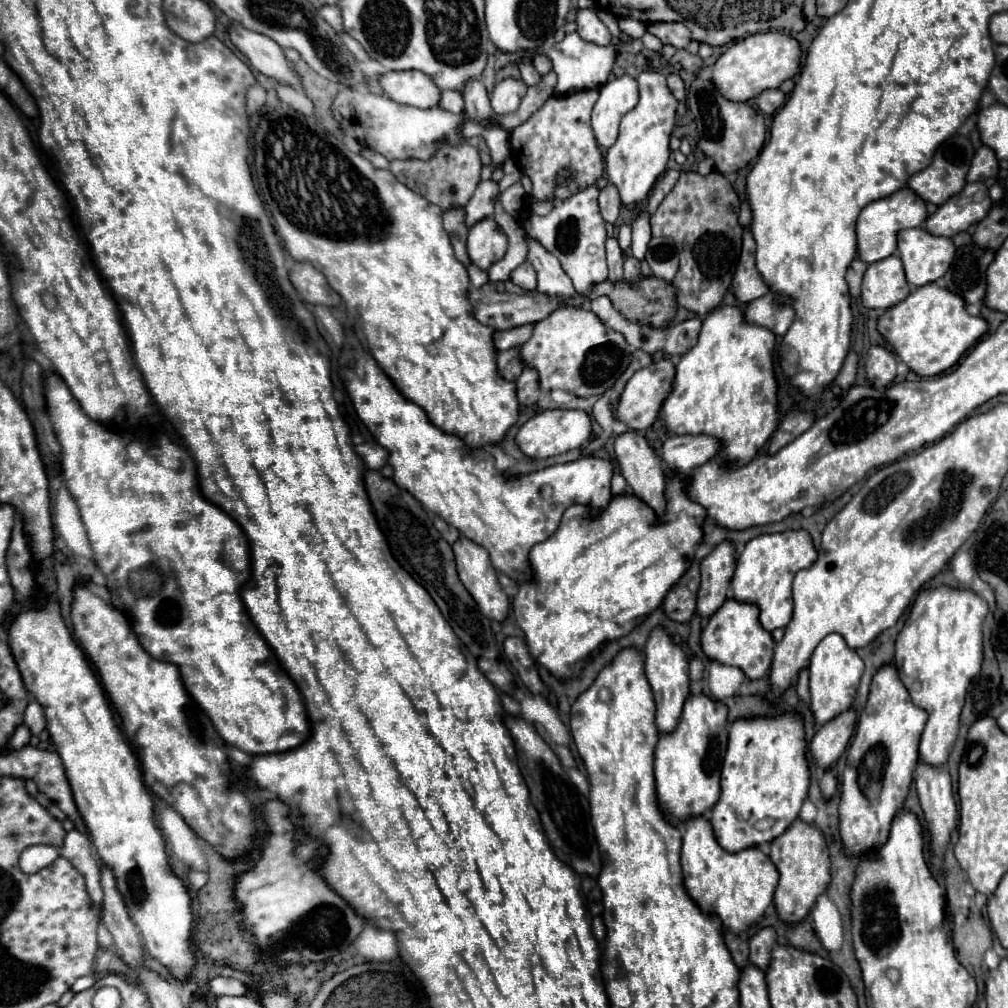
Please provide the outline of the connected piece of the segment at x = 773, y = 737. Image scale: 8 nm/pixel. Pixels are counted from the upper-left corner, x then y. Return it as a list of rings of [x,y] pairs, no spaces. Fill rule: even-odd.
[[[785,713],[781,717],[765,719],[737,719],[729,729],[727,755],[721,771],[721,797],[709,813],[713,833],[717,843],[727,853],[737,853],[749,847],[759,847],[771,843],[799,817],[799,809],[807,797],[809,789],[809,765],[805,759],[805,731],[803,719],[797,713]]]

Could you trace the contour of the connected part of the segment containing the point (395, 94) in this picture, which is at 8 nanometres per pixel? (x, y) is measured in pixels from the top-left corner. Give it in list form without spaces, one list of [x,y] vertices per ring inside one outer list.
[[[389,71],[379,77],[379,85],[391,101],[419,109],[435,107],[441,97],[435,83],[421,71]]]

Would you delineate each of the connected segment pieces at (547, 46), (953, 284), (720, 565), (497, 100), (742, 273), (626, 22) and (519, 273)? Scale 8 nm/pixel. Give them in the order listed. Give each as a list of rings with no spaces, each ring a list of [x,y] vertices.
[[[569,33],[565,35],[563,41],[555,43],[555,41],[549,41],[549,43],[543,43],[541,47],[537,47],[535,51],[525,51],[521,55],[519,61],[527,61],[527,63],[533,63],[533,57],[535,55],[545,55],[553,61],[553,71],[559,75],[559,83],[557,83],[557,95],[565,95],[565,93],[575,93],[575,91],[583,91],[583,89],[595,89],[595,87],[601,87],[611,69],[613,69],[613,63],[615,63],[615,57],[617,57],[617,47],[615,45],[607,45],[607,47],[599,47],[595,43],[587,43],[583,41],[577,33]]]
[[[969,243],[957,249],[953,265],[949,267],[947,275],[943,275],[937,283],[955,295],[959,293],[959,297],[967,305],[977,303],[985,295],[985,287],[987,287],[985,271],[993,261],[993,257],[995,257],[993,251],[979,249],[977,245]]]
[[[723,541],[701,561],[701,589],[697,595],[697,613],[711,617],[725,601],[735,571],[733,545]]]
[[[503,79],[495,85],[493,93],[491,93],[491,107],[493,107],[493,115],[495,117],[503,117],[509,115],[513,111],[517,111],[521,99],[525,97],[527,87],[521,79]]]
[[[749,227],[743,233],[743,249],[739,257],[739,267],[733,275],[733,293],[737,303],[745,305],[753,299],[759,299],[769,293],[769,287],[761,279],[757,267],[755,267],[755,241],[751,237]]]
[[[627,17],[619,19],[619,29],[621,29],[623,35],[627,35],[627,37],[631,37],[631,39],[641,39],[643,33],[647,31],[643,23],[639,23],[639,21],[635,21],[635,19],[627,19]]]
[[[523,263],[519,265],[513,273],[511,273],[511,281],[527,291],[533,291],[537,287],[537,275],[535,275],[535,269],[531,267],[531,263]]]

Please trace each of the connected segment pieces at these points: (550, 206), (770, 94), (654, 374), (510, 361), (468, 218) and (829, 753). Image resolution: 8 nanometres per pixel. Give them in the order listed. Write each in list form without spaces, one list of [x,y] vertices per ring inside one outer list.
[[[587,187],[585,191],[579,191],[565,201],[531,201],[529,215],[523,223],[527,237],[539,241],[549,253],[559,259],[563,271],[571,277],[575,289],[581,293],[589,291],[595,283],[603,283],[607,279],[605,221],[599,213],[597,195],[597,187]]]
[[[769,89],[769,91],[763,91],[759,97],[757,97],[757,107],[761,113],[775,113],[781,105],[785,103],[785,93],[779,91],[779,89]]]
[[[663,359],[659,363],[653,363],[641,371],[637,371],[625,385],[617,409],[615,409],[615,417],[627,425],[627,429],[631,431],[645,431],[647,427],[651,427],[661,411],[661,403],[663,399],[669,395],[671,391],[671,383],[675,377],[675,365],[671,363],[671,359]]]
[[[515,347],[511,351],[497,353],[497,369],[505,381],[515,381],[523,371],[523,363],[519,359],[519,349]]]
[[[481,181],[477,185],[473,197],[465,205],[465,225],[473,227],[481,219],[491,217],[497,195],[499,195],[499,185],[497,183],[493,183],[493,181]]]
[[[849,709],[843,715],[837,715],[831,719],[831,723],[825,723],[819,727],[811,741],[811,755],[819,767],[829,771],[833,763],[841,757],[845,751],[851,735],[855,729],[855,711]]]

